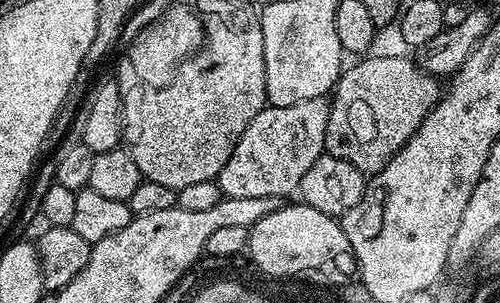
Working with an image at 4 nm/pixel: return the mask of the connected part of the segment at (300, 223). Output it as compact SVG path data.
M282 204L274 212L262 216L262 220L247 231L248 254L265 270L281 274L291 270L306 272L304 266L310 266L314 272L320 272L320 262L328 267L328 258L340 258L344 250L352 250L350 240L346 240L346 232L333 215L303 204L295 205Z

